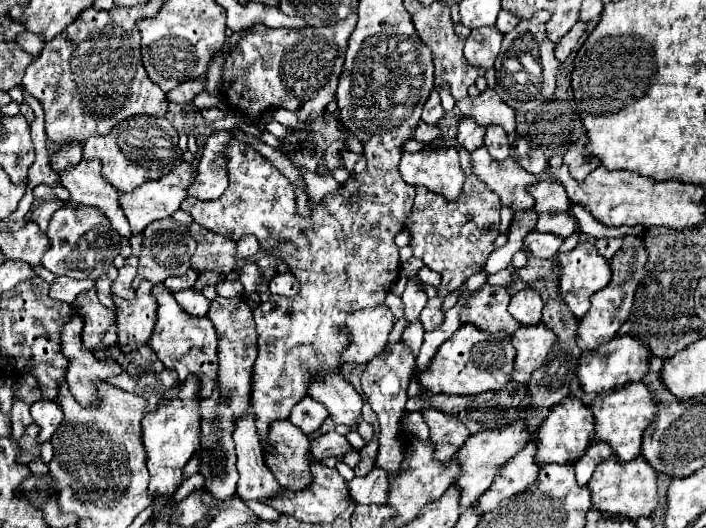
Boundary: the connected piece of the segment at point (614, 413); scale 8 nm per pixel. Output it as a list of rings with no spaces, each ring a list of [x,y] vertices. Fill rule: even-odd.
[[[644,381],[626,383],[624,387],[616,387],[612,391],[602,391],[590,405],[594,419],[596,419],[596,439],[606,441],[612,445],[614,455],[620,457],[620,461],[632,461],[640,455],[642,447],[642,435],[652,425],[652,419],[656,419],[656,399],[652,397],[652,391],[648,391]]]

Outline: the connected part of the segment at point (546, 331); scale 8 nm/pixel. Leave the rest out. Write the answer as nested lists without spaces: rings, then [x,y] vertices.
[[[542,321],[532,327],[520,325],[512,335],[512,345],[516,347],[512,379],[526,385],[532,377],[532,371],[544,365],[548,349],[554,343],[556,343],[556,333],[550,327],[544,327]]]

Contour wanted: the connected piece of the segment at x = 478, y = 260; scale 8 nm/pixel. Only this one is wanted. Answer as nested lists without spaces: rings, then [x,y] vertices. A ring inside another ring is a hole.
[[[476,175],[466,177],[464,189],[456,201],[446,201],[444,197],[424,187],[416,189],[414,209],[406,219],[406,227],[412,233],[410,245],[414,249],[414,257],[420,257],[430,269],[442,275],[442,283],[438,285],[438,297],[430,299],[420,315],[424,331],[434,331],[442,325],[444,299],[486,263],[488,255],[492,253],[492,243],[498,237],[500,209],[502,203],[498,195],[488,191],[488,187],[480,179],[476,179]]]

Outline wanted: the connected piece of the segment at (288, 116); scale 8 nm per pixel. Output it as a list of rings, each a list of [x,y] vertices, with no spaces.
[[[284,108],[274,109],[270,112],[271,116],[286,128],[300,129],[304,131],[306,125],[297,121],[295,113],[288,111]]]

